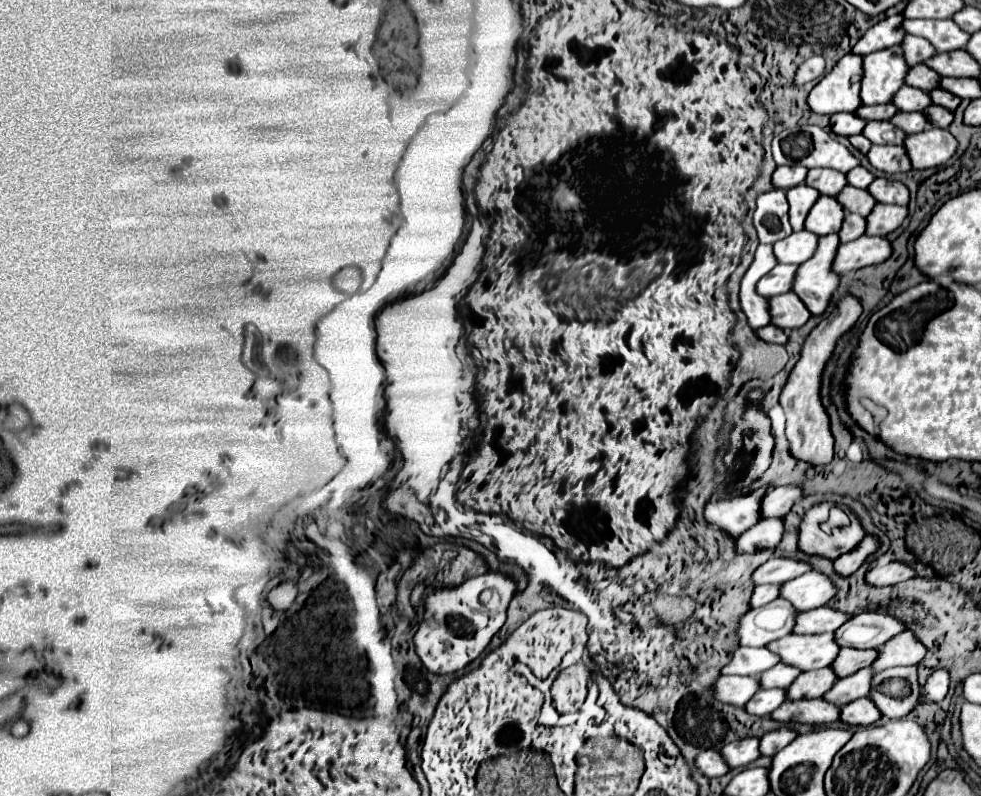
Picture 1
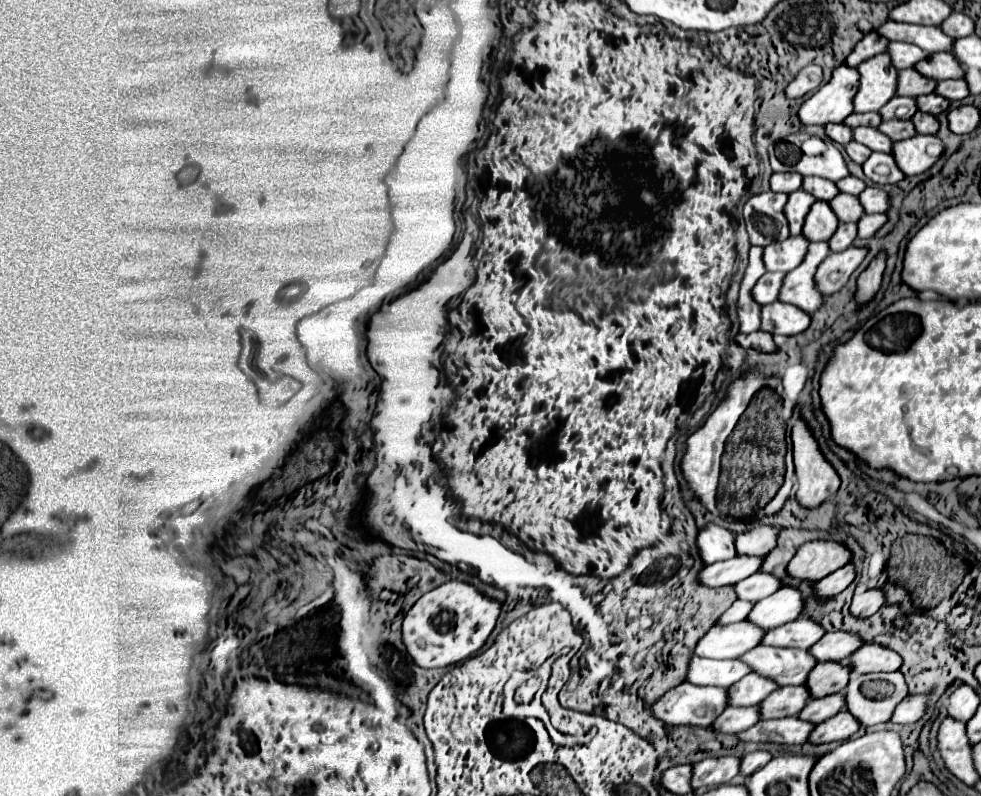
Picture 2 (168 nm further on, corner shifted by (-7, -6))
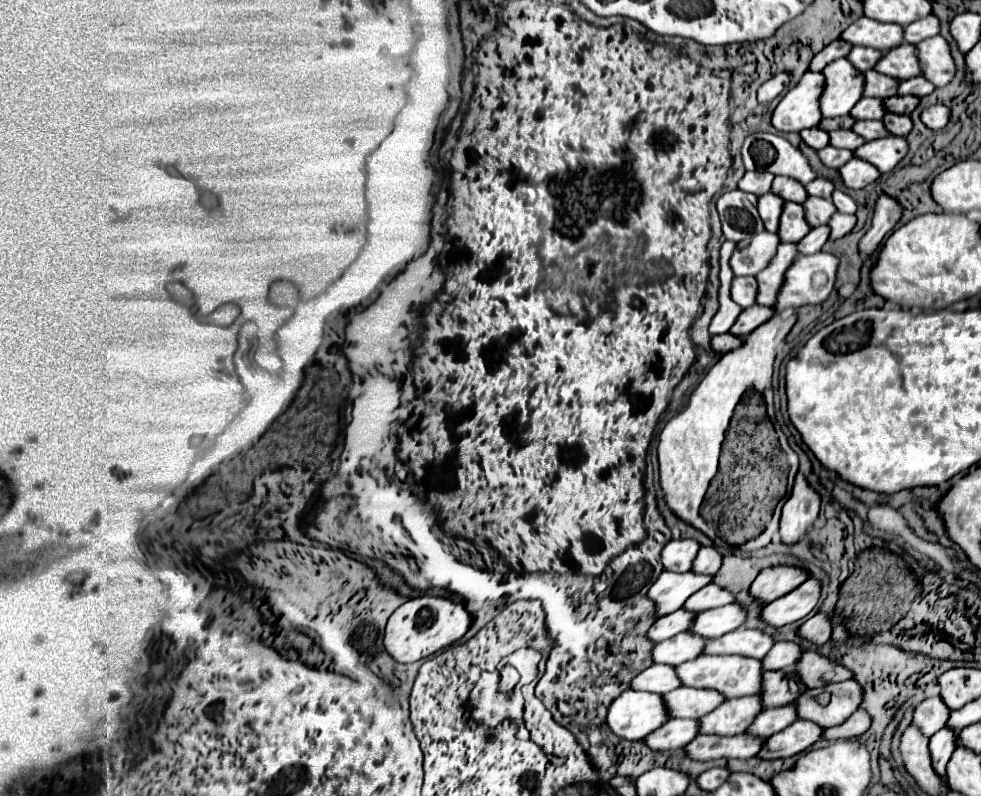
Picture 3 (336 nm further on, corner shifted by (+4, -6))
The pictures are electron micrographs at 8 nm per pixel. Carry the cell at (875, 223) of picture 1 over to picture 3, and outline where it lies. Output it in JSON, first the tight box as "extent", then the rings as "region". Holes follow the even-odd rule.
{"extent":[829,213,857,239],"region":[[[835,213],[831,219],[829,219],[829,227],[831,227],[831,233],[829,233],[829,239],[839,239],[843,235],[847,235],[857,223],[857,217],[855,215],[843,215],[843,213]]]}

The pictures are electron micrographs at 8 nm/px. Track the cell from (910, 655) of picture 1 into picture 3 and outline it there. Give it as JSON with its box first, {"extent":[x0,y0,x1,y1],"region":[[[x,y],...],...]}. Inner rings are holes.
{"extent":[793,651,849,689],"region":[[[807,651],[803,653],[793,669],[801,683],[807,689],[815,689],[815,687],[825,687],[829,683],[839,683],[839,681],[847,681],[849,679],[849,671],[841,665],[837,665],[835,661],[831,661],[829,657],[823,657],[815,651]]]}

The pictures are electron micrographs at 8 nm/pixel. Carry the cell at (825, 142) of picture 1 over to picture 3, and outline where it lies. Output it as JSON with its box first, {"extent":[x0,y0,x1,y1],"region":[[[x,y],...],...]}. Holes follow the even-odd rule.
{"extent":[753,133,817,185],"region":[[[753,133],[753,135],[763,137],[765,141],[769,141],[775,147],[775,161],[767,167],[769,173],[793,177],[795,181],[799,181],[803,185],[817,177],[815,171],[809,167],[807,157],[803,157],[803,153],[799,149],[795,149],[787,139],[773,135],[773,133]]]}

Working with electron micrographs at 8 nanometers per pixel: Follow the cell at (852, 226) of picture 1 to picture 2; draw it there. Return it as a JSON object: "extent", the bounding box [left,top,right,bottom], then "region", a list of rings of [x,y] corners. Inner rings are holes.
{"extent":[830,223,858,251],"region":[[[842,223],[838,227],[838,231],[834,233],[832,241],[830,241],[830,249],[832,251],[844,251],[844,249],[848,249],[852,245],[852,241],[856,239],[856,235],[858,235],[856,223]]]}

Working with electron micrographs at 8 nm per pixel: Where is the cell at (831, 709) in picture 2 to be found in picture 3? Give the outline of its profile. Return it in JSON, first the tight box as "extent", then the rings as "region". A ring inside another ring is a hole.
{"extent":[745,705,797,737],"region":[[[783,705],[783,707],[771,707],[761,711],[753,723],[745,729],[745,735],[751,737],[771,737],[773,733],[779,733],[787,725],[797,721],[797,713],[793,713],[793,705]]]}

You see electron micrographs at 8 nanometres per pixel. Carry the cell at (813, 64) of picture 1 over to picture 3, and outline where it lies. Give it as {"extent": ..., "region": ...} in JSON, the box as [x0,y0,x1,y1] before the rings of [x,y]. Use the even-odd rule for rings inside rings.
{"extent":[757,73,789,103],"region":[[[777,73],[777,75],[773,75],[769,81],[765,81],[765,83],[759,87],[759,91],[757,91],[757,101],[759,101],[759,103],[769,103],[769,101],[773,101],[773,99],[787,87],[787,83],[789,83],[789,75],[787,75],[787,73]]]}

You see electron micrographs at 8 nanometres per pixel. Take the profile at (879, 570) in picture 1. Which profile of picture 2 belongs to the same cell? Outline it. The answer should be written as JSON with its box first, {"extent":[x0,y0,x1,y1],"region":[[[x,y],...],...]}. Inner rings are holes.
{"extent":[852,589,886,617],"region":[[[868,589],[864,593],[856,593],[852,599],[852,613],[858,617],[868,617],[876,613],[886,603],[886,593],[882,589]]]}

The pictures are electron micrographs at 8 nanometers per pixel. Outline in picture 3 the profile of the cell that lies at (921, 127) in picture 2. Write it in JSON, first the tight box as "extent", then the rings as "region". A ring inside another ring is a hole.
{"extent":[881,113,913,137],"region":[[[885,113],[885,117],[883,117],[881,121],[883,121],[885,129],[887,129],[891,135],[899,135],[899,137],[905,137],[905,135],[911,131],[911,127],[913,127],[909,115],[901,117],[901,115],[895,115],[895,113]]]}

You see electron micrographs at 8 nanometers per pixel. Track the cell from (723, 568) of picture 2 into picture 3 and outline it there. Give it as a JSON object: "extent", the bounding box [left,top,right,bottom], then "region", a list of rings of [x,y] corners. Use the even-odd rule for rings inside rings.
{"extent":[647,573,711,617],"region":[[[661,573],[657,581],[649,587],[647,599],[655,605],[655,617],[665,617],[683,607],[695,589],[711,583],[711,577],[701,577],[699,573]]]}

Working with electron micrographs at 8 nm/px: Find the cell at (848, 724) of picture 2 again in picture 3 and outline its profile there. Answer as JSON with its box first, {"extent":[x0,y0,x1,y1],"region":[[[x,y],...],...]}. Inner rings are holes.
{"extent":[757,721,821,759],"region":[[[795,721],[781,733],[775,733],[773,737],[767,737],[761,745],[761,751],[757,753],[759,759],[785,759],[793,757],[807,747],[811,747],[821,735],[821,727],[813,725],[811,721]]]}

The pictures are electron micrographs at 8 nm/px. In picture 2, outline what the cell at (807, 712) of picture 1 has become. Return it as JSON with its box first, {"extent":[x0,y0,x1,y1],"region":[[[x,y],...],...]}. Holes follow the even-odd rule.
{"extent":[740,717,816,743],"region":[[[800,717],[786,719],[764,719],[754,725],[754,729],[740,733],[742,741],[770,741],[770,743],[804,743],[816,723],[804,721]]]}

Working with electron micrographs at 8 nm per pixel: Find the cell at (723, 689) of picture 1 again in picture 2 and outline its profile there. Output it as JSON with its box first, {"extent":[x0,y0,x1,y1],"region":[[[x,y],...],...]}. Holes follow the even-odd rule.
{"extent":[654,683,728,725],"region":[[[682,683],[654,705],[654,715],[668,725],[712,725],[728,701],[726,687]]]}

